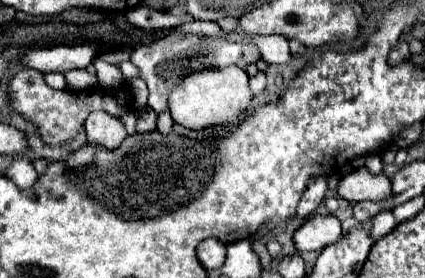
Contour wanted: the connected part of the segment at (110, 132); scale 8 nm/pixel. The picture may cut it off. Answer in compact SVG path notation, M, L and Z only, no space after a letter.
M91 112L85 122L87 142L95 146L105 146L107 150L115 150L127 138L127 130L119 118L113 118L105 112Z

